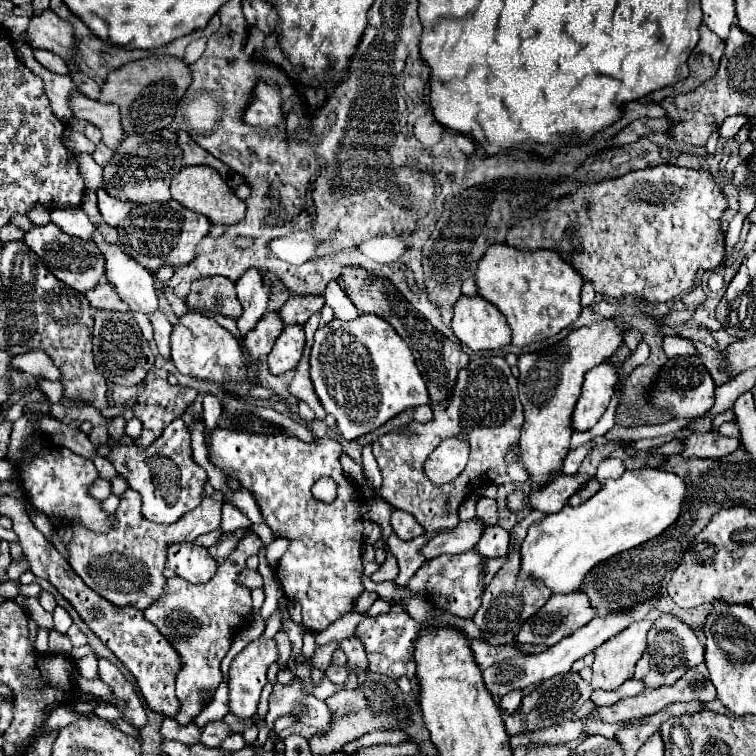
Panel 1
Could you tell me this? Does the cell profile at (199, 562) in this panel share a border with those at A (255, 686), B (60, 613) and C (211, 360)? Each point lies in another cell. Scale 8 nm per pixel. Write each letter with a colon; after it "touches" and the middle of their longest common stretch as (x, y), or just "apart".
A: apart
B: apart
C: apart

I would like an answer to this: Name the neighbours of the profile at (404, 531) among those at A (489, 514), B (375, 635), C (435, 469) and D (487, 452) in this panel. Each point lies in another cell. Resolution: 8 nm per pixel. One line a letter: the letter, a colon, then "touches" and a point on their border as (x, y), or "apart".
A: apart
B: apart
C: apart
D: touches (411, 516)

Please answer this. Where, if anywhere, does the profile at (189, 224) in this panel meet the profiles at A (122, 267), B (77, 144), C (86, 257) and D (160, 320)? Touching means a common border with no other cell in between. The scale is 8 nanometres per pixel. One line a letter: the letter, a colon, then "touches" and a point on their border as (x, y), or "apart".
A: touches (137, 260)
B: apart
C: apart
D: apart

